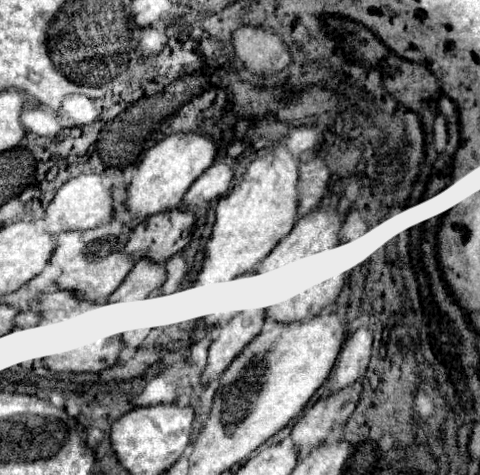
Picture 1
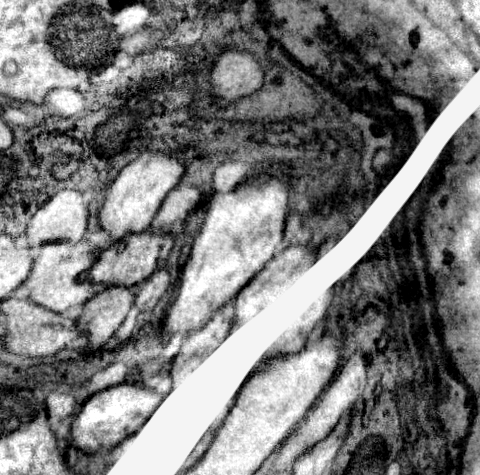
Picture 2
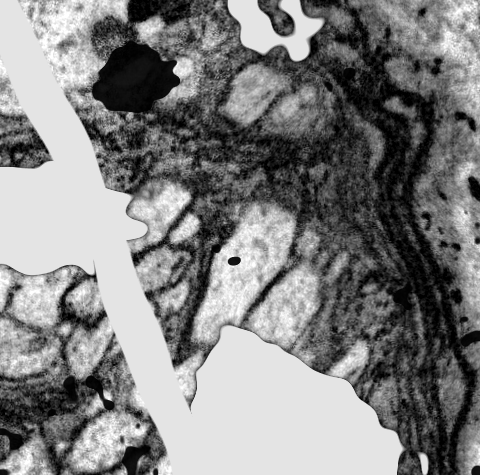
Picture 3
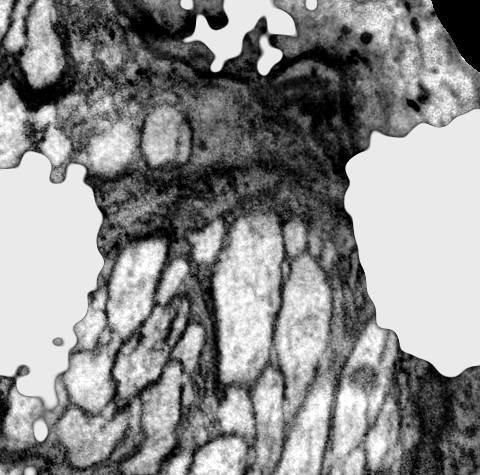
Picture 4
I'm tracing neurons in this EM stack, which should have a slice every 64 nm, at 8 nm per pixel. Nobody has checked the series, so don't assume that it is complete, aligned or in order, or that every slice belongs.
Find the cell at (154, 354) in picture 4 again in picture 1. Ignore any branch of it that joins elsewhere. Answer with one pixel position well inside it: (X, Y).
(159, 239)

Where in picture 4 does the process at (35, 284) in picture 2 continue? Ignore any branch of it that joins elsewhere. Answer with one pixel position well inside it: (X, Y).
(87, 377)

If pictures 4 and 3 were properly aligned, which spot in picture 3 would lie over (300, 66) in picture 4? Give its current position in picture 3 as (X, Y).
(384, 104)

